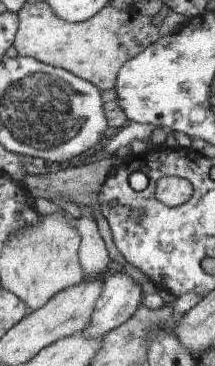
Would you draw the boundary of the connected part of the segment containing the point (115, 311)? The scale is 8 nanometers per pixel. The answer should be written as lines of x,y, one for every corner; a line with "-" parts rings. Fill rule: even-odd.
121,269
104,279
104,291
96,303
96,311
81,334
102,338
133,316
145,296
140,284

